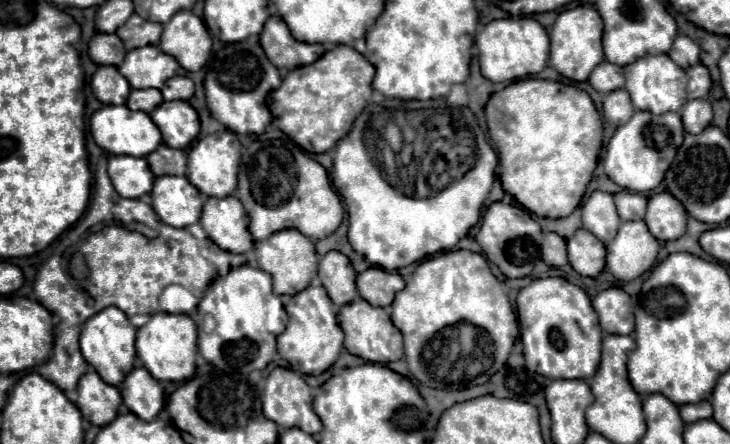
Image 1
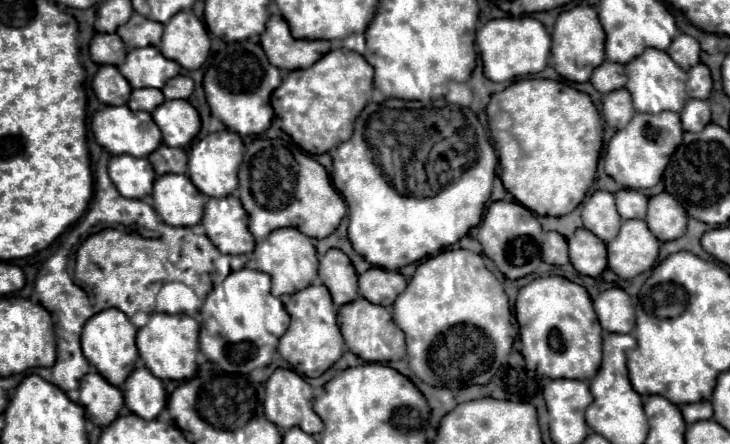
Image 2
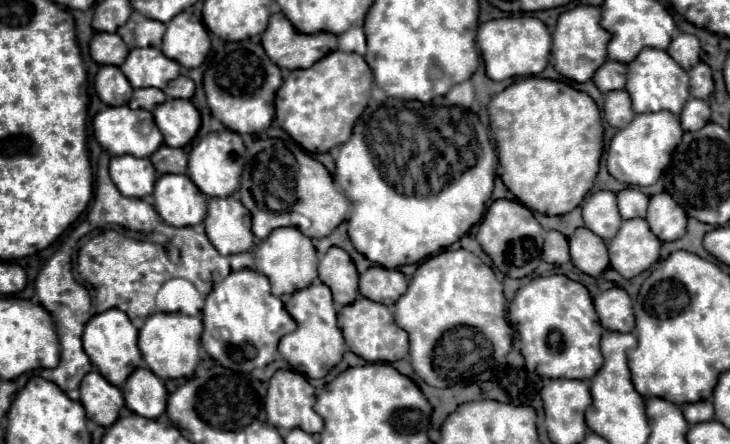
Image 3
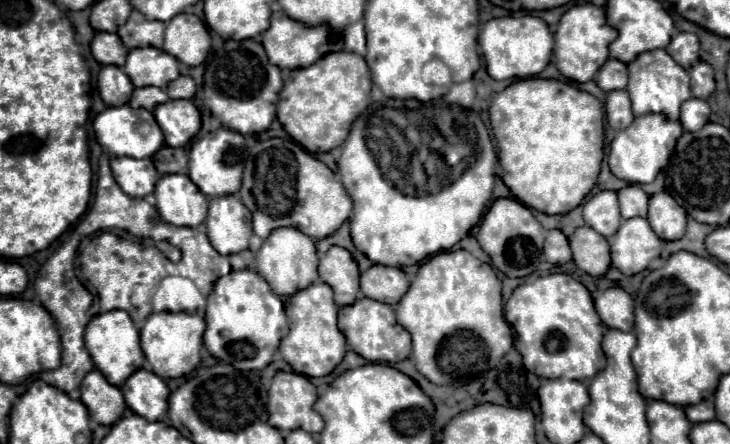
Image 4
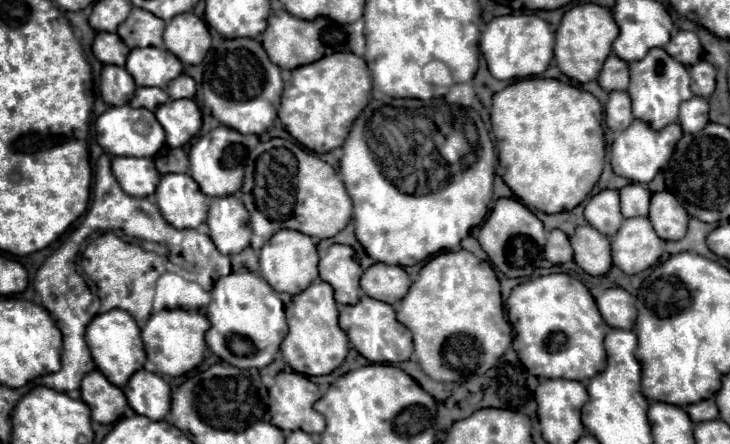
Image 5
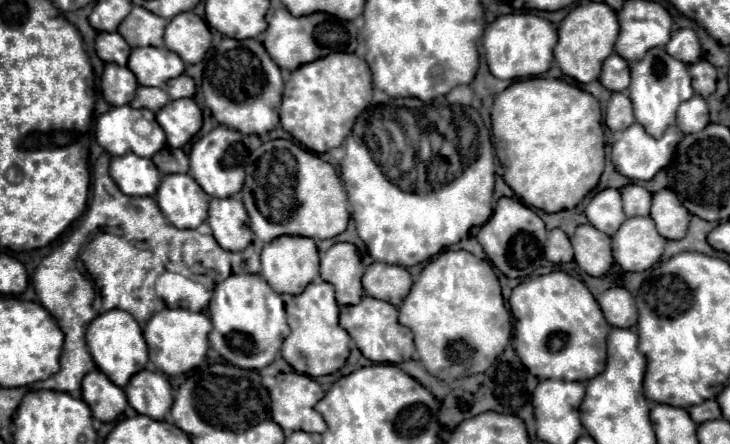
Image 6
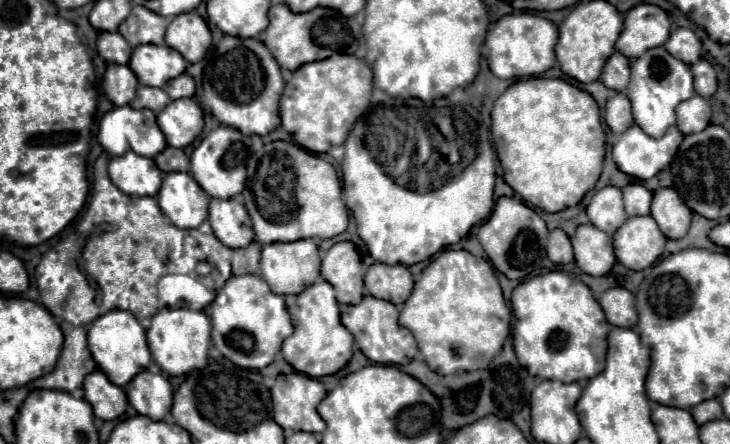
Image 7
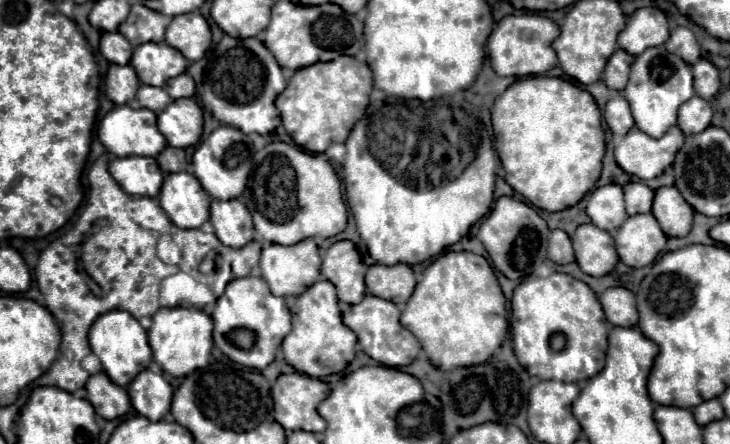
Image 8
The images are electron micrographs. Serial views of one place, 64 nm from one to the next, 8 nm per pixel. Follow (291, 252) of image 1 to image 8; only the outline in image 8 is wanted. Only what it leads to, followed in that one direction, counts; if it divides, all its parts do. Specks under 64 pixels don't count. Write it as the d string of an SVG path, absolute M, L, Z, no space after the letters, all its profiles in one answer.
M306 238L306 240L302 240L298 244L292 244L292 246L266 244L262 248L260 268L262 268L262 278L268 282L270 292L274 296L288 296L288 294L296 296L296 294L302 294L320 276L320 254L318 254L318 246L316 246L316 242L312 238Z

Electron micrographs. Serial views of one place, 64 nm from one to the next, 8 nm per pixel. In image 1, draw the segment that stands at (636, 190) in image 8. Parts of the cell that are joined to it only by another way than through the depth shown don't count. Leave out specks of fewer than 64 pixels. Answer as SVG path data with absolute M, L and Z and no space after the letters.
M624 190L620 194L614 194L614 202L616 202L616 210L618 210L618 216L622 222L624 220L642 220L648 198L644 194Z

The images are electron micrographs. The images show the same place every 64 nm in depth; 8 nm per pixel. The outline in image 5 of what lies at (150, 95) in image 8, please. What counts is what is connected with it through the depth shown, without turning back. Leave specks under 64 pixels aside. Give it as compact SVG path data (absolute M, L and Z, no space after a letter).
M137 87L134 98L130 102L132 108L146 108L146 110L156 110L160 104L166 104L170 98L164 90L156 87Z

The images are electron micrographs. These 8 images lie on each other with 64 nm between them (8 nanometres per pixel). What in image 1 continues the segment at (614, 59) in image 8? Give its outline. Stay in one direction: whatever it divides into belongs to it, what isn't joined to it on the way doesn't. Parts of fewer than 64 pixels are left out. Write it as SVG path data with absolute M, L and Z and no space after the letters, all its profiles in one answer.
M600 62L590 78L588 78L590 86L596 90L596 92L612 92L612 90L618 90L624 86L624 68L616 66L616 64L610 64L610 62Z

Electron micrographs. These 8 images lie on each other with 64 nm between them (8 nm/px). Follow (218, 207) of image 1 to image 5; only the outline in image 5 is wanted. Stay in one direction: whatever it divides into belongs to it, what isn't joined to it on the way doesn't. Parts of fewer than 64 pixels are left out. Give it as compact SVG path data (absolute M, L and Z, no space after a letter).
M236 196L212 198L208 220L210 238L222 254L238 254L250 246L250 216Z

